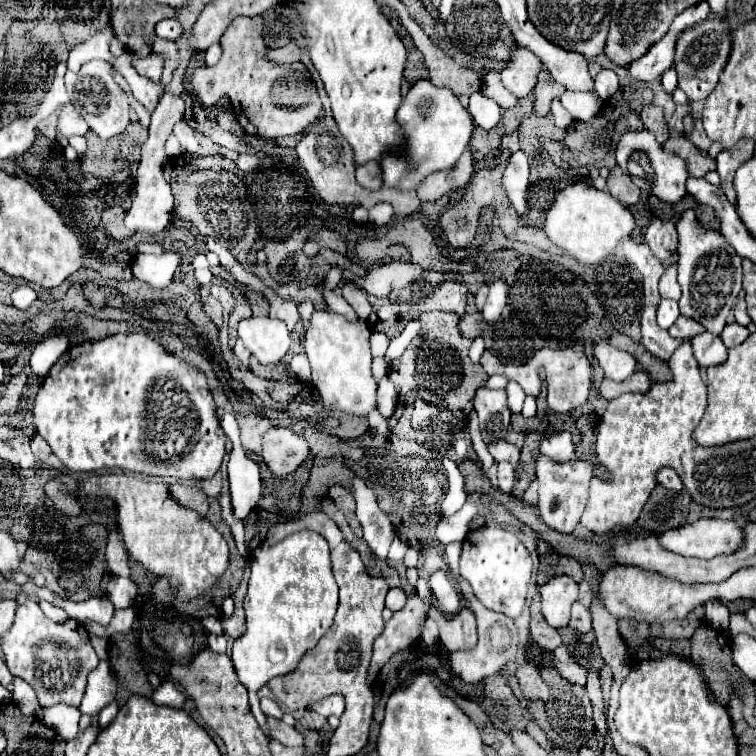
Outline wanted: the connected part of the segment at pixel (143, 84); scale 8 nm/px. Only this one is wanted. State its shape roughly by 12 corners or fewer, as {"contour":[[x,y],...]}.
{"contour":[[128,54],[114,60],[126,78],[132,96],[152,112],[162,84],[142,78],[132,68]]}

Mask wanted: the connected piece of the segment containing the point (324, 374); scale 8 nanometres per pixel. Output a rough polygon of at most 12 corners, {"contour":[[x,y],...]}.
{"contour":[[314,312],[304,348],[324,410],[378,410],[366,326]]}

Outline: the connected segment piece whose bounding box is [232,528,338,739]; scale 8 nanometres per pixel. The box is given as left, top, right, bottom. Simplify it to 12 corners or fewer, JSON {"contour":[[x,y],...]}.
{"contour":[[308,528],[252,551],[232,664],[257,697],[292,672],[338,606],[328,542]]}

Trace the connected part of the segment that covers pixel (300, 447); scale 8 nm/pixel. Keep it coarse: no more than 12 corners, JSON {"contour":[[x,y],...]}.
{"contour":[[294,432],[276,434],[260,452],[278,478],[292,474],[310,454]]}

